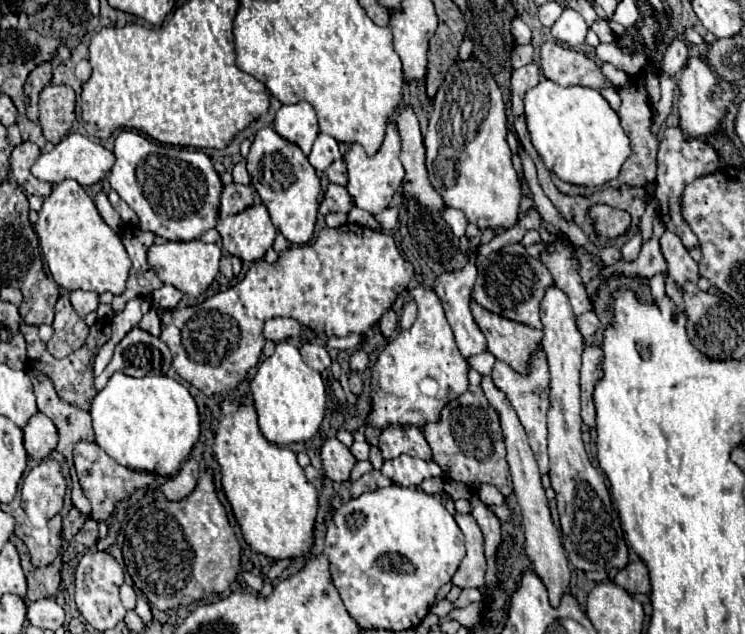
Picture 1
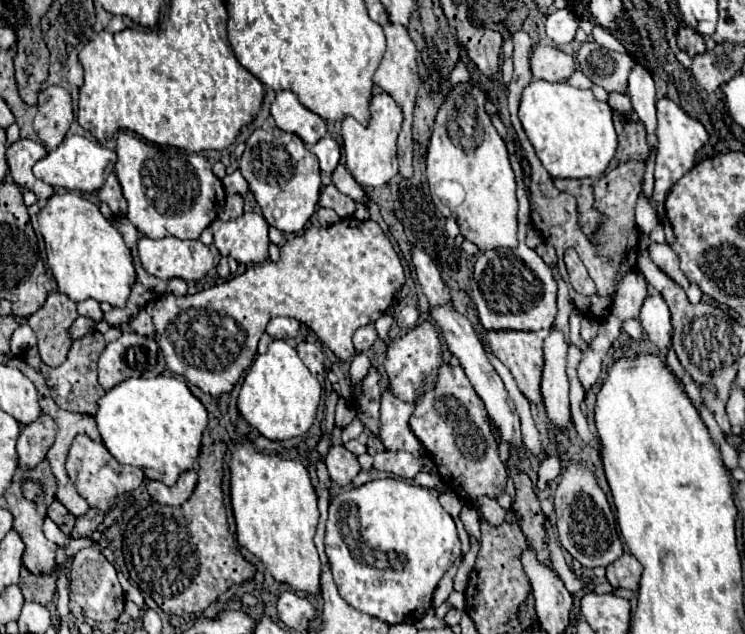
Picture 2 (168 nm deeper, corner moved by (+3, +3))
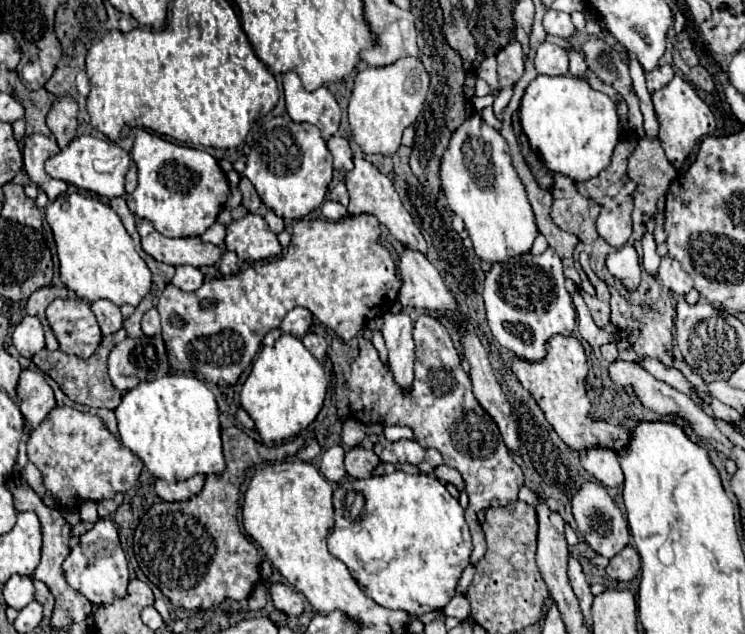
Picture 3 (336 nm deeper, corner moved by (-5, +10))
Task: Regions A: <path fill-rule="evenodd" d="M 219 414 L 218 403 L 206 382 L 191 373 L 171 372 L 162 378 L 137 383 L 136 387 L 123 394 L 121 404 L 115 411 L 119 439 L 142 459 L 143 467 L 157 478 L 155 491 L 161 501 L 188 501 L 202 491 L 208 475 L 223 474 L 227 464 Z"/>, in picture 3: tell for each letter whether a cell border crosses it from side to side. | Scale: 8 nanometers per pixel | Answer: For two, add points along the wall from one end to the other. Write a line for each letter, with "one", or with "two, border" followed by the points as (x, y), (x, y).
A: two, border (205, 477), (202, 474), (197, 474), (173, 482), (161, 478), (157, 479)

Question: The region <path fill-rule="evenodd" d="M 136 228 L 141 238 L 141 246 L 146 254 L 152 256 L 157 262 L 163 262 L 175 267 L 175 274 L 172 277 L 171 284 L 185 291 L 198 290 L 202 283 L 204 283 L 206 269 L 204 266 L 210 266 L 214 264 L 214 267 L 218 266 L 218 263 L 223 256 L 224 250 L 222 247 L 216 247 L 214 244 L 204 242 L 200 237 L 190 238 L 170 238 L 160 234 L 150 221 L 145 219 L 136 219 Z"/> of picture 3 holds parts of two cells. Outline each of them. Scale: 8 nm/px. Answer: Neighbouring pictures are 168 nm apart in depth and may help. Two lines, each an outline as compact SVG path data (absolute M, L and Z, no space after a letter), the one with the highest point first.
M136 219L136 228L141 238L141 246L146 254L157 262L163 262L173 267L194 266L206 269L204 266L218 263L223 256L222 247L204 242L200 237L170 238L160 234L150 221Z
M194 266L175 267L175 274L172 277L171 284L185 291L198 290L204 283L206 272Z

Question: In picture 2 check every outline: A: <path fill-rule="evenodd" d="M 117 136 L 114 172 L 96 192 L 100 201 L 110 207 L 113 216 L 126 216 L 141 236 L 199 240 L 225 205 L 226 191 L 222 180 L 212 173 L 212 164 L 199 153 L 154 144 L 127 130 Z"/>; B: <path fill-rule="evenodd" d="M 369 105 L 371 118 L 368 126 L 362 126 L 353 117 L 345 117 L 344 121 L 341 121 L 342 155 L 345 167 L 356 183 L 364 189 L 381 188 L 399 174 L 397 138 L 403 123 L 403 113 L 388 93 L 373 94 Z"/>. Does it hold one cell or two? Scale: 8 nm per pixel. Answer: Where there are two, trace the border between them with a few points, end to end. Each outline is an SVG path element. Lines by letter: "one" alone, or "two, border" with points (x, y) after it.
A: two, border (114, 171), (126, 202), (125, 215)
B: one

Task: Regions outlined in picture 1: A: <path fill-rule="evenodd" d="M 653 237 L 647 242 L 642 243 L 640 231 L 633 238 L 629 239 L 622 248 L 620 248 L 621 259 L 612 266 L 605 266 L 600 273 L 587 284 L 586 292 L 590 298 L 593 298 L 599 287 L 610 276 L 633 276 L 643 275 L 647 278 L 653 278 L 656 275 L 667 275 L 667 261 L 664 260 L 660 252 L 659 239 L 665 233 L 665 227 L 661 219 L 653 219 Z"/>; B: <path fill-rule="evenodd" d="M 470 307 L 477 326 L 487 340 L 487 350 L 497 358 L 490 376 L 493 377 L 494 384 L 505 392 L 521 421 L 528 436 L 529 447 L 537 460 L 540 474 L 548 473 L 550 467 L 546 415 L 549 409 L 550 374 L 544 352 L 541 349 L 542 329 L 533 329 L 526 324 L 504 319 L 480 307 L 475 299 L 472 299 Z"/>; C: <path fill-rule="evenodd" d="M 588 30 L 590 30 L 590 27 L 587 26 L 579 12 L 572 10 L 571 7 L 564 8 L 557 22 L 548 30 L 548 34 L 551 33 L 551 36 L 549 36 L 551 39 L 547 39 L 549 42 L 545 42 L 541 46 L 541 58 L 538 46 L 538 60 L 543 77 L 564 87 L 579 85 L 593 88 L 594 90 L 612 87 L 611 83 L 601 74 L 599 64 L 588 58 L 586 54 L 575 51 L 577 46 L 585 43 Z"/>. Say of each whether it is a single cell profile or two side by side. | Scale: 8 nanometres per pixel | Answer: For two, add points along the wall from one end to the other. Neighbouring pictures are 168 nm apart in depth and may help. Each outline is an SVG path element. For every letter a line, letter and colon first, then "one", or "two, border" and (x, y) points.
A: two, border (642, 243), (639, 253), (634, 260), (629, 262), (620, 261)
B: two, border (540, 349), (531, 357), (526, 374), (520, 374), (501, 360), (497, 361)
C: two, border (550, 39), (557, 40), (574, 49)

